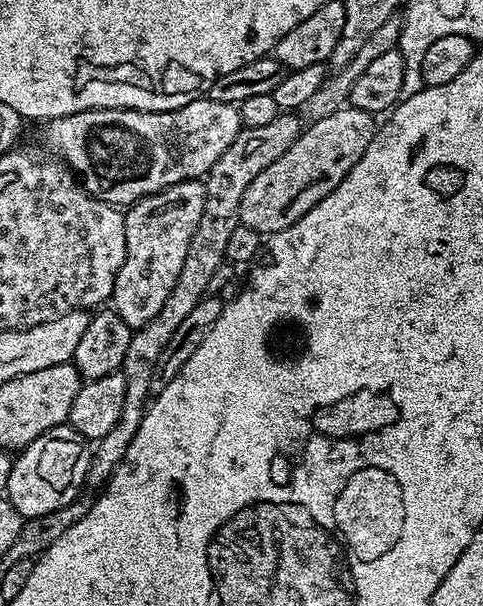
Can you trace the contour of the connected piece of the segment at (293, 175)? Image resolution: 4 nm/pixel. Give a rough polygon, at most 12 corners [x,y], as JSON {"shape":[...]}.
{"shape":[[373,115],[315,117],[248,184],[238,222],[287,230],[364,156]]}

